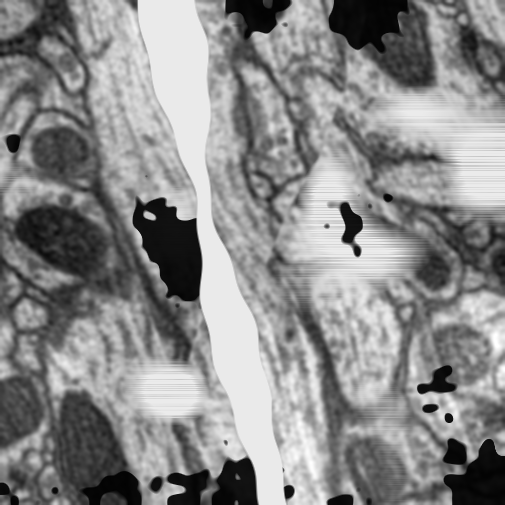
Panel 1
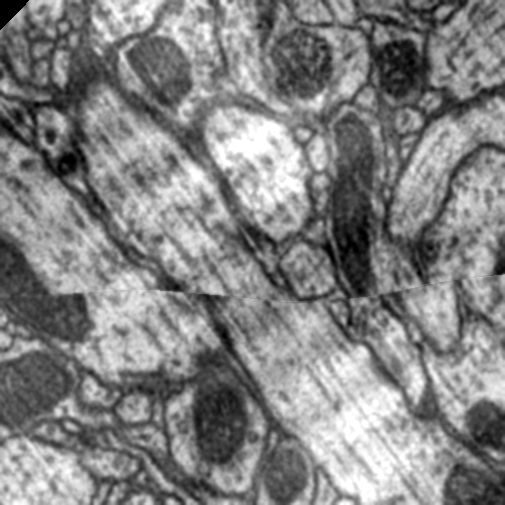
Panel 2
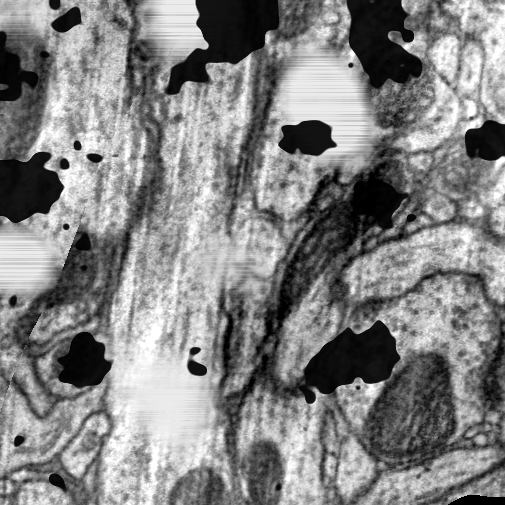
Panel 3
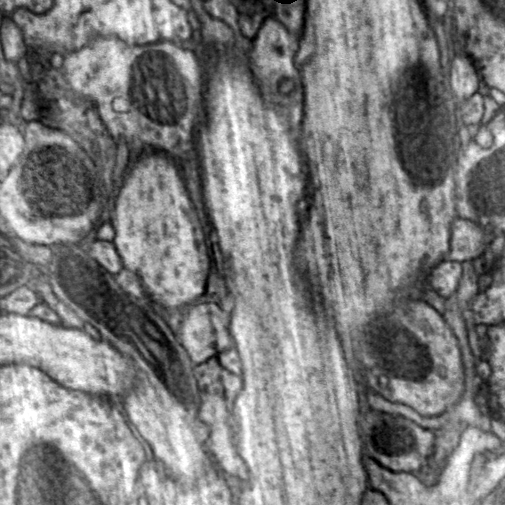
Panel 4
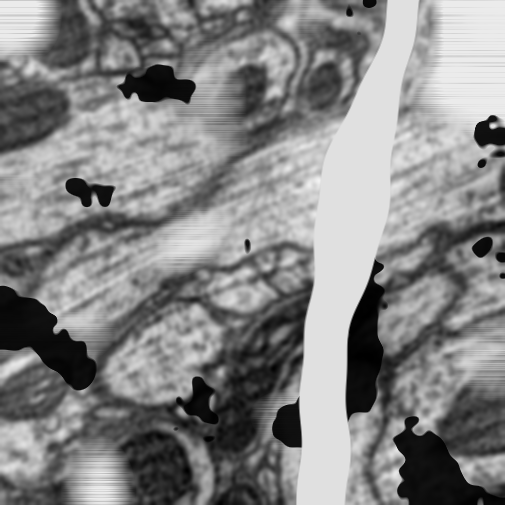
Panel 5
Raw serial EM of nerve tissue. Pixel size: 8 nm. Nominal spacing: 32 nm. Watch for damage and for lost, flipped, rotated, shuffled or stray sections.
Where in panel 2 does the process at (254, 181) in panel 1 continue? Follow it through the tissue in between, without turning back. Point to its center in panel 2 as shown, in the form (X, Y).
(341, 310)

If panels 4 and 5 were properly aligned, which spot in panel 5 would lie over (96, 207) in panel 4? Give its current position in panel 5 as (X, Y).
(163, 427)

